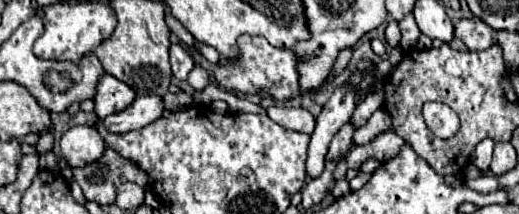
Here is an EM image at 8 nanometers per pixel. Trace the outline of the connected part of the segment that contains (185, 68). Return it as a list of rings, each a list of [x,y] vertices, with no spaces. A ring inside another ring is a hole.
[[[171,43],[169,47],[169,57],[171,57],[171,69],[173,69],[173,75],[181,81],[187,79],[187,75],[191,73],[195,61],[191,59],[191,55],[179,45],[179,43]]]

